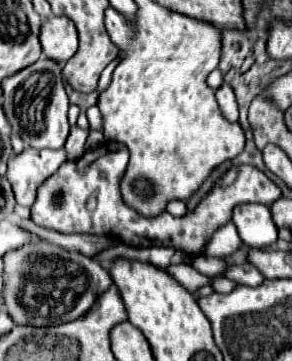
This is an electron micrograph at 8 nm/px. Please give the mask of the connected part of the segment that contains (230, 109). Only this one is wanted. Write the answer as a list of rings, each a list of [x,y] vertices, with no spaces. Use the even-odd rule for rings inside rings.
[[[224,83],[220,89],[216,89],[216,101],[228,121],[238,121],[238,103],[230,85]]]

